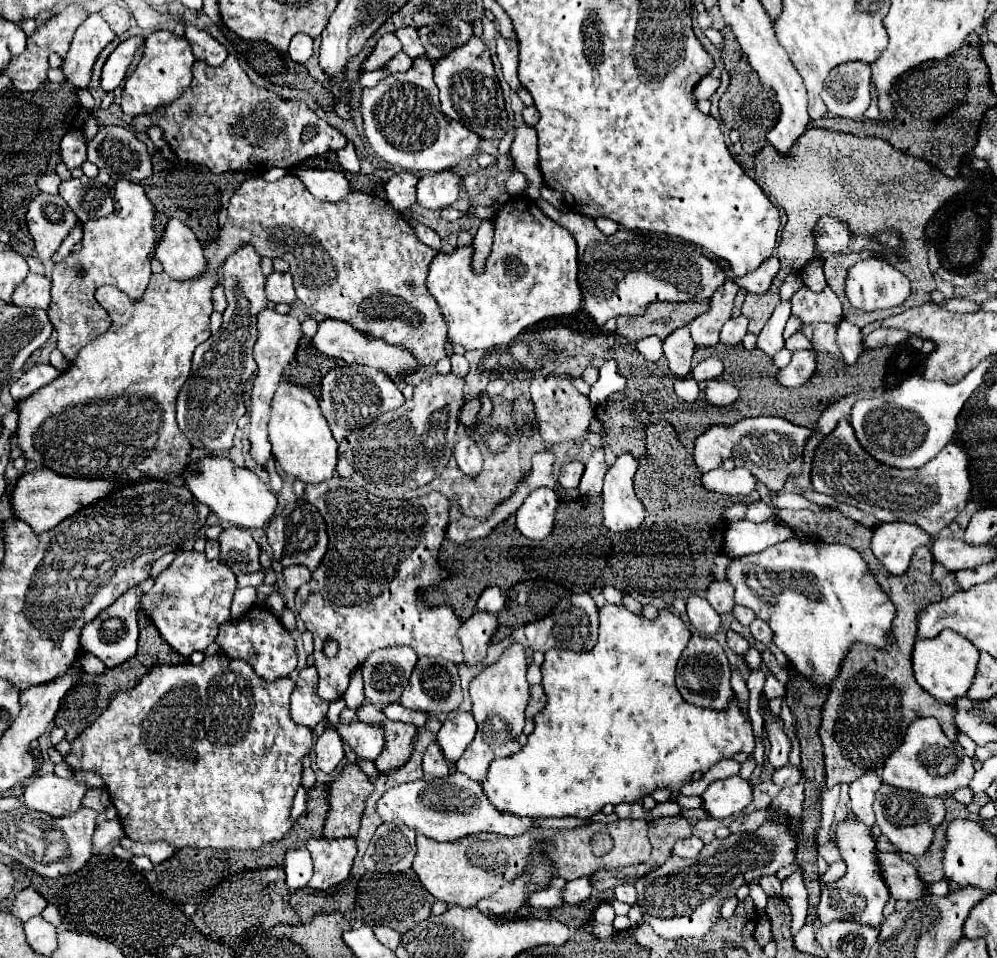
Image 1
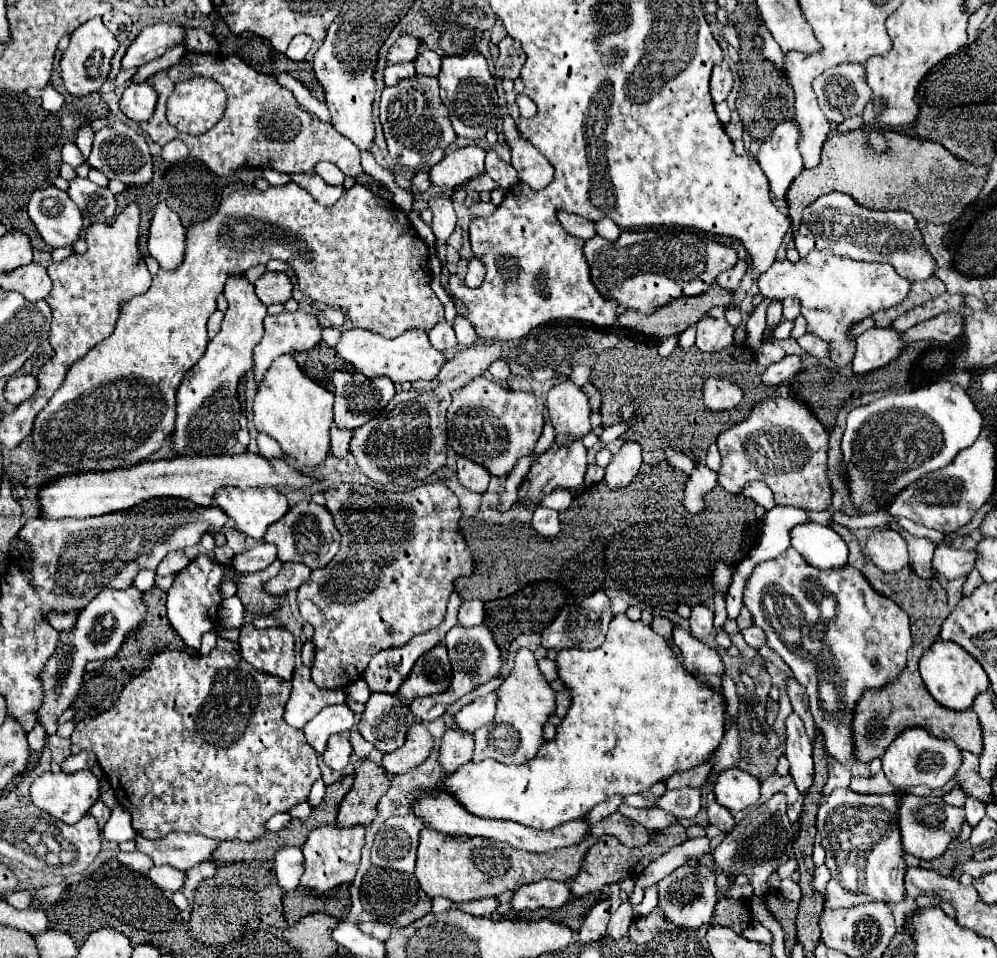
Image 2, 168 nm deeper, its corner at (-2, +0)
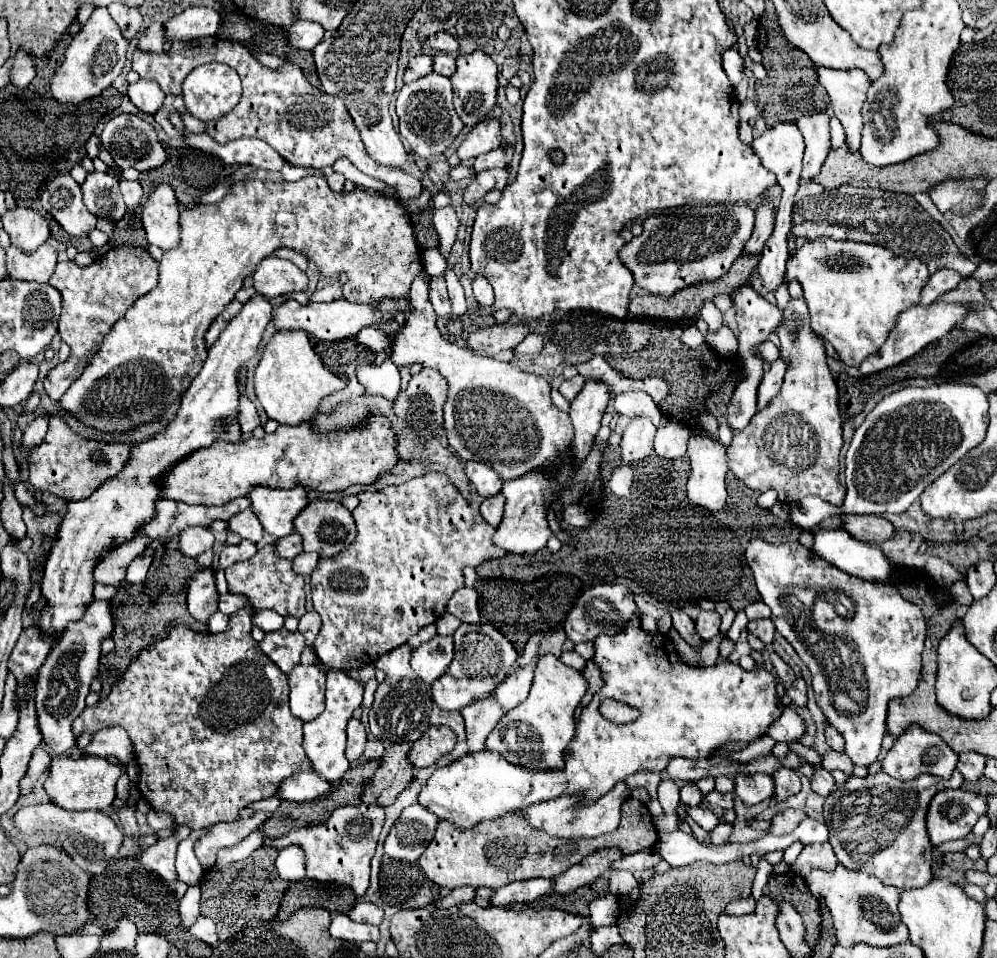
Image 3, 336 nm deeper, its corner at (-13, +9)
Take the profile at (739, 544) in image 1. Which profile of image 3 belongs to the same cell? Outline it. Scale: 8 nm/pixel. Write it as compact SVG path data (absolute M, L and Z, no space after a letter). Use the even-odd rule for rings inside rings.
M842 527L836 529L818 529L814 533L814 553L824 561L840 567L842 571L870 581L888 583L890 565L882 551L874 545L866 545L854 539Z

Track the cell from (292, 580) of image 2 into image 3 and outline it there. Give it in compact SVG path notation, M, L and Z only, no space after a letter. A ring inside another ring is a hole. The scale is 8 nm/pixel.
M302 553L302 555L296 555L294 561L292 561L292 563L294 563L294 573L304 575L304 577L312 575L312 571L314 571L318 559L320 559L320 557L314 555L314 553Z

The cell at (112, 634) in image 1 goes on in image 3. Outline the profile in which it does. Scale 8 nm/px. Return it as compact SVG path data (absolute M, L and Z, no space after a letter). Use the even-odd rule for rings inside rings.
M92 601L86 607L82 619L68 623L66 631L54 643L54 649L50 649L44 665L40 667L36 683L38 723L44 743L58 755L64 755L76 743L76 737L70 727L86 707L84 699L88 697L90 683L96 679L100 667L100 645L104 639L112 637L112 633L114 617L110 613L110 601Z

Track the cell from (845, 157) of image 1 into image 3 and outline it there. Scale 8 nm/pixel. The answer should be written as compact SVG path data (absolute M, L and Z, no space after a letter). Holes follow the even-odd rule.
M946 121L936 123L934 129L940 139L936 149L916 155L914 159L888 165L888 167L874 167L866 163L860 151L850 151L848 145L832 149L828 153L828 159L822 165L822 171L812 181L822 185L824 189L854 185L854 187L876 187L876 189L916 195L916 193L928 193L930 187L940 185L946 179L960 179L960 181L974 179L978 175L978 135L970 135L970 131L962 131L962 127L954 123L946 123Z

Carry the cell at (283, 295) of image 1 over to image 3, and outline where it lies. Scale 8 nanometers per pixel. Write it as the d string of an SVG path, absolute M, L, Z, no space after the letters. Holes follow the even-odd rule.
M278 257L262 259L254 271L254 289L272 299L290 291L306 291L308 277L294 263Z

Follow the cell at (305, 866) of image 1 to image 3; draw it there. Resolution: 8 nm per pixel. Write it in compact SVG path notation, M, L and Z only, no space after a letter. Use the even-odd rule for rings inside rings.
M288 845L278 853L278 861L276 861L276 869L278 875L284 881L300 881L306 877L304 871L304 851L298 845Z

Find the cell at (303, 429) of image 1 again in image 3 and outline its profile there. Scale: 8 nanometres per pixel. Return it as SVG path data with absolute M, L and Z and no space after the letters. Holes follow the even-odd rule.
M276 331L274 339L266 345L264 355L254 373L256 397L266 415L278 423L300 425L302 419L312 423L318 417L318 405L324 397L346 387L347 382L330 373L320 357L314 353L304 331Z

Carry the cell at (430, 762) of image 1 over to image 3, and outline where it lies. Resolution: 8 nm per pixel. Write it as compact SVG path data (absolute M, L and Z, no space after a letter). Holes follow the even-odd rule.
M494 697L476 701L462 709L462 717L466 721L466 743L470 751L482 751L488 733L502 717L502 709L494 703Z

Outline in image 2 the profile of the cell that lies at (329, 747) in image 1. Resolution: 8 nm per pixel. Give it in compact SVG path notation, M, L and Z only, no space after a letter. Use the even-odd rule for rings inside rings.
M335 734L329 738L329 744L327 744L327 750L323 754L323 760L327 766L335 768L335 770L343 770L349 762L349 756L351 756L353 748L351 748L351 742L341 736L341 734Z

